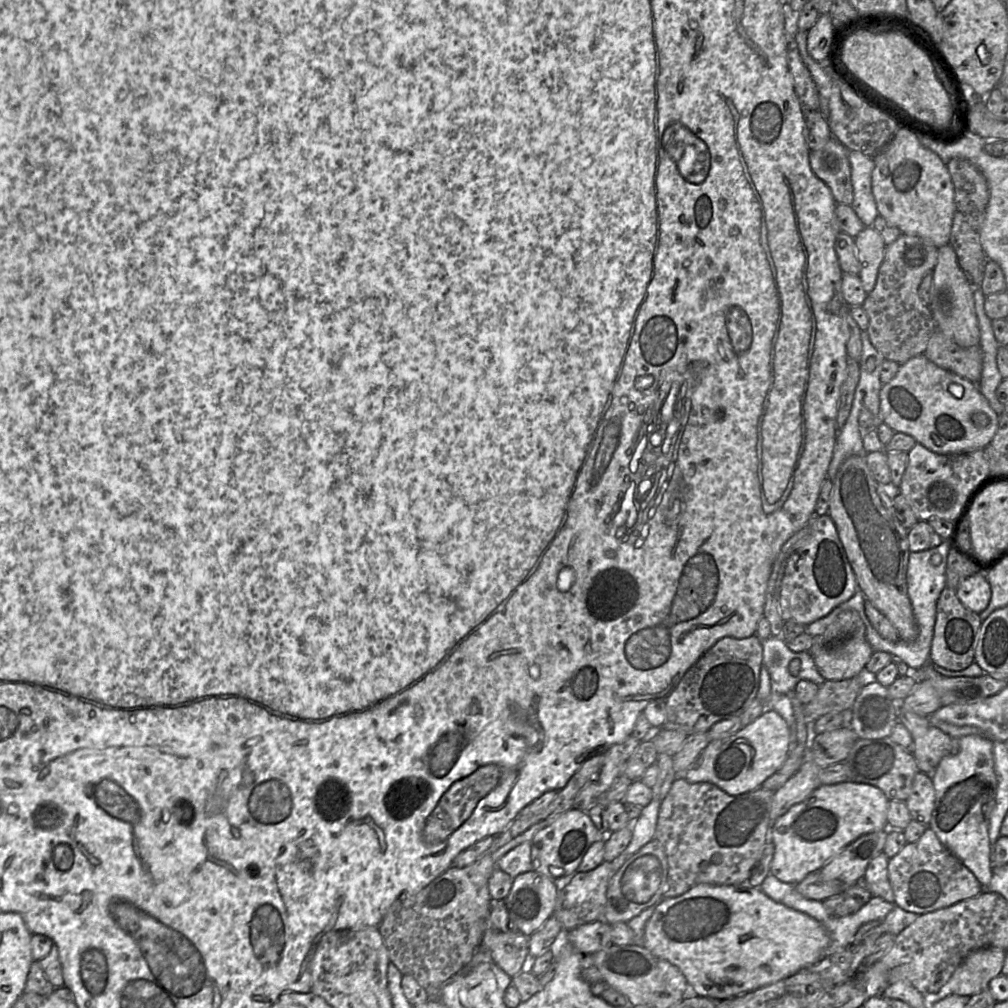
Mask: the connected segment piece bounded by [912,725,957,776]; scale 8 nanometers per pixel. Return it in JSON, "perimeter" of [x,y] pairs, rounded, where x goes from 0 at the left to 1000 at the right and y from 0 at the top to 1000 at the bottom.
{"perimeter":[[[923,719],[919,726],[906,732],[905,748],[912,765],[925,770],[934,753],[943,747],[949,747],[948,734],[932,722]]]}

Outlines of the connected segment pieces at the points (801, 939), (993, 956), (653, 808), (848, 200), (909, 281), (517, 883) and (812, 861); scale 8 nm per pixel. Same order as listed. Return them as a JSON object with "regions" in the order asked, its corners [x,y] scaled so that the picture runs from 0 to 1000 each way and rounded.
{"regions":[[[[696,876],[684,882],[679,887],[668,891],[657,891],[650,899],[647,909],[640,918],[638,938],[653,952],[662,952],[672,958],[680,968],[685,984],[708,993],[726,990],[749,981],[780,971],[796,961],[813,955],[818,948],[823,930],[815,917],[807,910],[772,896],[762,890],[752,880],[742,878],[708,878]]],[[[974,940],[963,944],[948,960],[938,978],[951,988],[970,986],[979,981],[981,974],[994,967],[997,942]]],[[[647,793],[643,799],[637,802],[635,810],[626,818],[627,831],[624,838],[612,851],[606,854],[608,867],[624,850],[649,832],[655,799],[655,795]]],[[[824,136],[816,146],[803,152],[806,170],[821,185],[829,202],[844,203],[846,199],[842,150]]],[[[897,231],[878,245],[868,285],[855,302],[862,316],[860,330],[878,356],[895,361],[919,346],[928,321],[921,303],[911,293],[911,286],[920,270],[929,264],[931,247],[917,236]]],[[[529,863],[510,871],[501,896],[517,926],[526,930],[550,907],[554,884],[555,878]]],[[[839,775],[813,780],[800,793],[787,799],[779,808],[766,815],[764,834],[769,843],[764,856],[764,867],[775,875],[790,878],[802,867],[813,864],[818,856],[853,829],[881,822],[881,796],[882,793],[877,786],[863,778]]]]}

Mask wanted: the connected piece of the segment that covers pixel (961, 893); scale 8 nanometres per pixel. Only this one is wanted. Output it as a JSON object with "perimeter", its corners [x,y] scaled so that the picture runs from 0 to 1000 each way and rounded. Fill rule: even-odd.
{"perimeter":[[[920,820],[908,835],[897,840],[881,854],[881,871],[886,883],[887,898],[910,908],[939,901],[970,889],[974,879],[966,867]]]}

